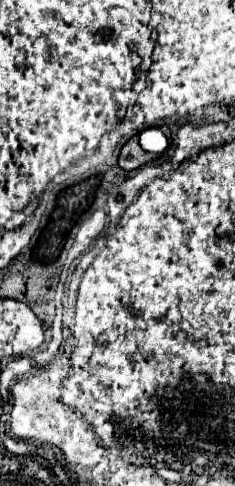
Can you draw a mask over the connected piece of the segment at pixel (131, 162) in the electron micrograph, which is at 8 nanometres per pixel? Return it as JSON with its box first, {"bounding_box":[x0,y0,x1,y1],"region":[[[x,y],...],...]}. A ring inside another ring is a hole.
{"bounding_box":[118,137,154,171],"region":[[[132,137],[122,149],[120,149],[120,157],[118,157],[118,165],[126,171],[134,171],[134,169],[140,169],[144,167],[146,163],[150,163],[154,159],[152,153],[146,153],[140,143],[138,143],[138,137]]]}

